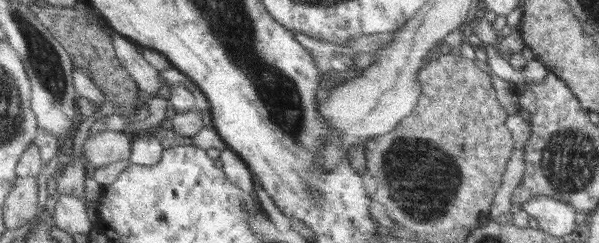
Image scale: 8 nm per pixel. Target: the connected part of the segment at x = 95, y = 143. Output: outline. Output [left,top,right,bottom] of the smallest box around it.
[84,128,133,168]

